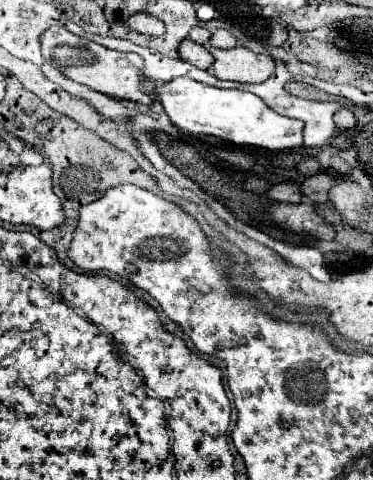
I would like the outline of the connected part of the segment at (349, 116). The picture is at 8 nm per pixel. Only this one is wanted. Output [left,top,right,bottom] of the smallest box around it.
[334,108,356,130]

